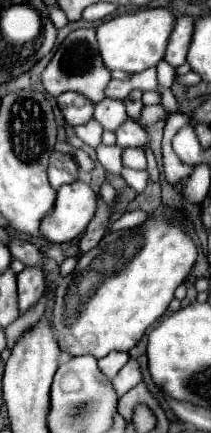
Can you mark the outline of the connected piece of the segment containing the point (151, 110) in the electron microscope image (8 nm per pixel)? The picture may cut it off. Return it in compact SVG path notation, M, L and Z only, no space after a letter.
M161 104L143 107L141 116L136 122L143 128L147 128L153 123L167 117L167 111Z

